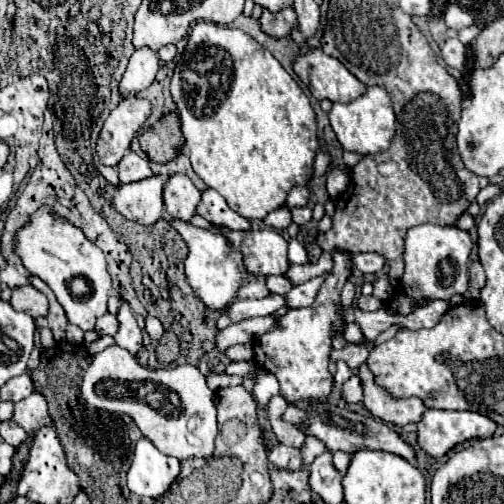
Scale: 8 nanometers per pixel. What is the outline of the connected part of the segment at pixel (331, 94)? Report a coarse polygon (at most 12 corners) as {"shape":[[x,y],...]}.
{"shape":[[307,48],[293,70],[317,100],[351,102],[363,84],[333,56]]}

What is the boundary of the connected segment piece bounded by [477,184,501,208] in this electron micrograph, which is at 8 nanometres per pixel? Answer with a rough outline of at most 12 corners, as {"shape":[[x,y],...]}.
{"shape":[[489,184],[477,194],[477,204],[483,208],[499,194],[499,186]]}

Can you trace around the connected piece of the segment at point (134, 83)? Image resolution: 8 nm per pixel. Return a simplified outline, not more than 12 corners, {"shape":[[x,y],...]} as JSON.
{"shape":[[149,48],[129,58],[119,94],[149,88],[159,70],[159,58]]}

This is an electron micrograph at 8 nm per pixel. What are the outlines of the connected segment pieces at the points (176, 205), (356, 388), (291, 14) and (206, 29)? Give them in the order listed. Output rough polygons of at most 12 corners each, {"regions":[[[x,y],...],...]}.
{"regions":[[[185,174],[163,188],[167,214],[189,222],[201,192]],[[351,376],[341,394],[347,404],[363,400],[363,388],[359,376]],[[291,6],[279,12],[265,8],[261,28],[267,34],[287,36],[297,26]],[[197,22],[171,96],[195,174],[263,220],[309,182],[309,98]]]}

